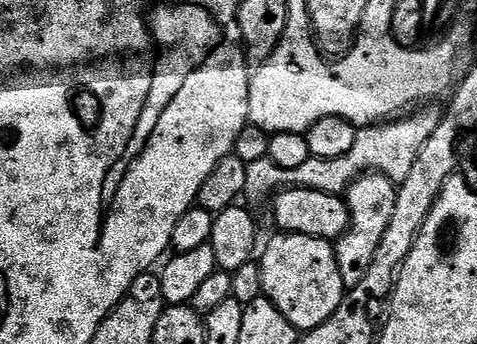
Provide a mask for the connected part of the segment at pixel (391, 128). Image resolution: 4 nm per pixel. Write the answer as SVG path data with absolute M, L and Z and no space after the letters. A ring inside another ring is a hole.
M429 105L424 109L414 110L396 121L386 122L384 125L362 127L355 137L355 145L351 145L350 152L343 157L335 159L310 158L299 165L299 169L279 169L275 161L264 159L263 161L251 161L245 165L247 169L247 185L244 198L250 204L261 203L277 194L286 187L306 187L323 193L341 195L348 192L349 186L362 175L376 173L385 175L392 183L400 184L411 173L415 166L415 157L419 157L419 149L427 145L427 137L435 133L435 129L441 123L442 112L436 111L436 106Z

